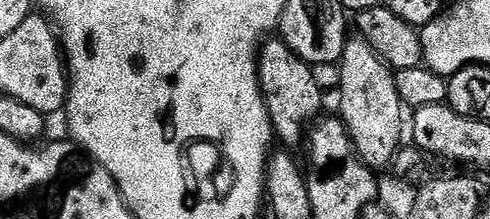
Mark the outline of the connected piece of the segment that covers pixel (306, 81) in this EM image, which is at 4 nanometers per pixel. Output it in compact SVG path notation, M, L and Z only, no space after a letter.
M270 38L261 45L258 54L258 85L266 97L268 114L274 123L279 141L301 145L308 123L319 119L322 108L322 88L314 77L315 69L301 60L280 38Z

